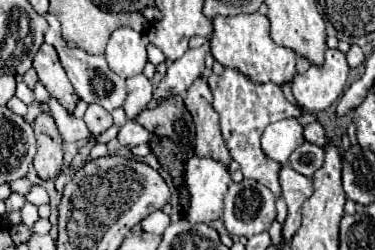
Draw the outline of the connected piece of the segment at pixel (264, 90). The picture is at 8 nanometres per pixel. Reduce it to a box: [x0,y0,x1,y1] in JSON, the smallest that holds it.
[213,68,301,196]

